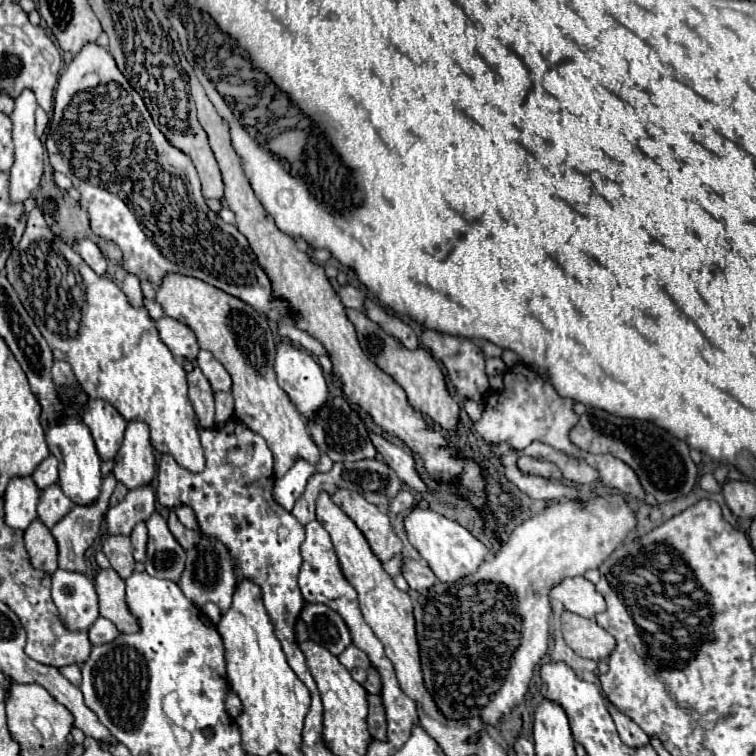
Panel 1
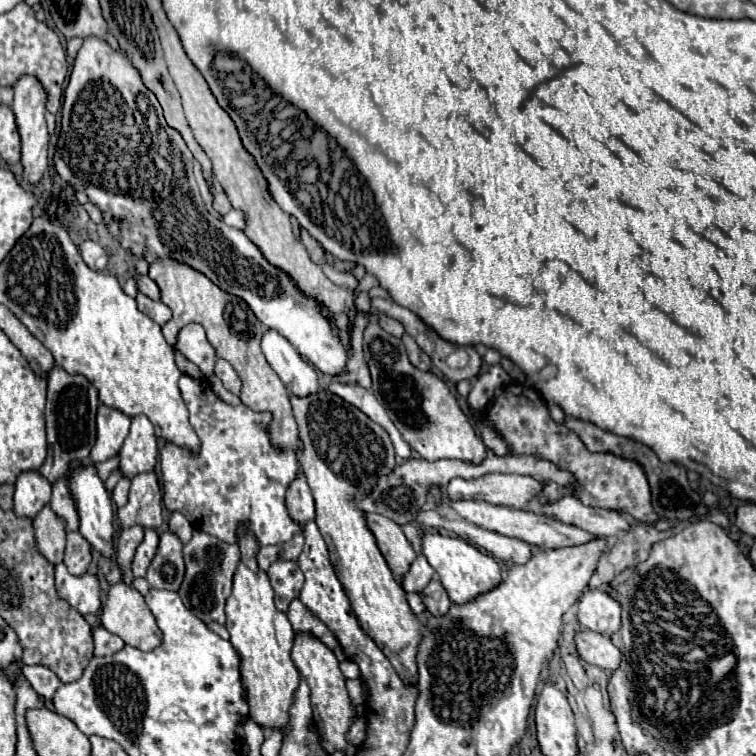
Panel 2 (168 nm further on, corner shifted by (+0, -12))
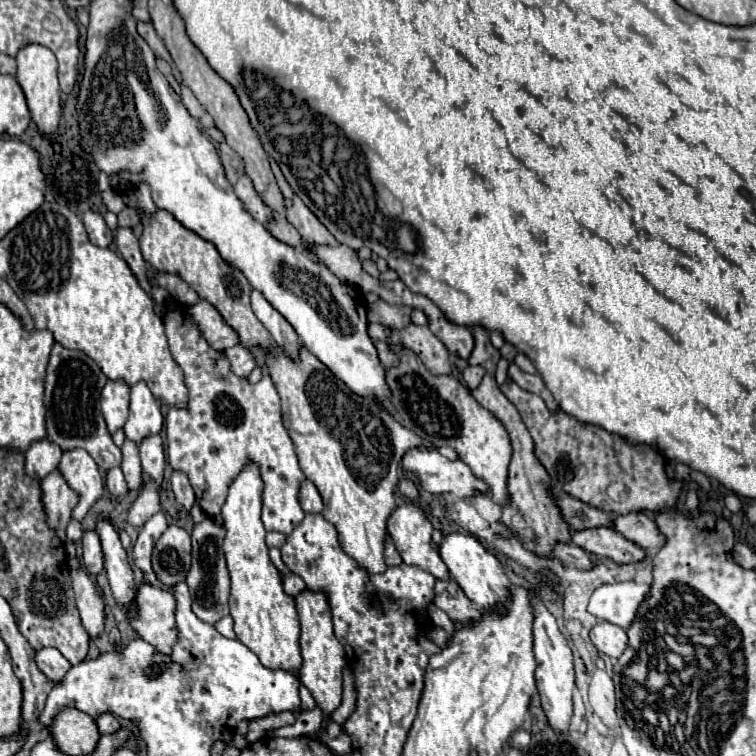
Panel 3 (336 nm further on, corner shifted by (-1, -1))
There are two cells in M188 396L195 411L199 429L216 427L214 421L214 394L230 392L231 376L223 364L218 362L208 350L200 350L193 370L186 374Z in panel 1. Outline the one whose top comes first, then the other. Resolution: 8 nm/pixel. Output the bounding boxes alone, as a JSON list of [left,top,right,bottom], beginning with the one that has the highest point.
[[196,350,232,392],[186,365,216,430]]

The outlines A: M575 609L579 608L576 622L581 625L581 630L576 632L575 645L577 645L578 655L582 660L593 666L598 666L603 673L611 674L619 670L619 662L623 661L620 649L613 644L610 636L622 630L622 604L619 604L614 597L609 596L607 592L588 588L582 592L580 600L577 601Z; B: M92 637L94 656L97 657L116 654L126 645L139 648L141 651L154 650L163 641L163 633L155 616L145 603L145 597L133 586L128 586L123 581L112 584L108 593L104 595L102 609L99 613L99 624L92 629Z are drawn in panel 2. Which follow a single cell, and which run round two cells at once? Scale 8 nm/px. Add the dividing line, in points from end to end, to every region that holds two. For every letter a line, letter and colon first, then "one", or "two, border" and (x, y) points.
A: two, border (581, 628), (592, 629), (609, 637)
B: two, border (99, 625), (115, 633), (126, 644)

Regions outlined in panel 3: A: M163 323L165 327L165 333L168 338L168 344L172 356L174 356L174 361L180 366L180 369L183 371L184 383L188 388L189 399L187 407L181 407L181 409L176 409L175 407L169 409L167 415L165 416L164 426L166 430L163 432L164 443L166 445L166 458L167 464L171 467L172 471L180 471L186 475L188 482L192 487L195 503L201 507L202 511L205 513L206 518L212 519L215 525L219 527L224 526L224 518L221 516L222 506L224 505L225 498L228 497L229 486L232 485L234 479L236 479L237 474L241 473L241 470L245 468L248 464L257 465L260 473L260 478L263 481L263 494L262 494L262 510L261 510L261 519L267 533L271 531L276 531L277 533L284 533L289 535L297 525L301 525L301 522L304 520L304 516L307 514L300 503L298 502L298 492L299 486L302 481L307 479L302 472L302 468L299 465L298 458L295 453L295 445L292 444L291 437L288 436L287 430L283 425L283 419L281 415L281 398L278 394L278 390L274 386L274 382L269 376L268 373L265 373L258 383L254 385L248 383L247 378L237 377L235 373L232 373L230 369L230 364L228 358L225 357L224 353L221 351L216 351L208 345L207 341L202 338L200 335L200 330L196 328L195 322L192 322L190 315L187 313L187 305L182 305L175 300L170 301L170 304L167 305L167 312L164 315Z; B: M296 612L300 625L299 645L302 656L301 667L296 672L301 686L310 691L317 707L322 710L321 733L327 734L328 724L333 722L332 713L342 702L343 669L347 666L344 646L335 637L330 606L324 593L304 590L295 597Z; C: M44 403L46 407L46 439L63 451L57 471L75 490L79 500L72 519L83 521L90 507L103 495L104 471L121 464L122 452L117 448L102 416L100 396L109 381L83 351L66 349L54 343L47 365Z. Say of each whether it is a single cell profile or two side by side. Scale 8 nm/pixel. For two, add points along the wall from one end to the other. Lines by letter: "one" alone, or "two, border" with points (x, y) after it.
A: one
B: one
C: two, border (63, 452), (72, 448), (82, 448), (102, 472)

